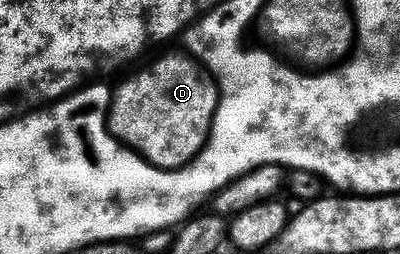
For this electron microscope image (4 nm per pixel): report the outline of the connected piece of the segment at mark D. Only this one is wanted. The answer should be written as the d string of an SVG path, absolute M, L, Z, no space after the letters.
M166 56L155 62L151 68L135 74L131 80L126 80L113 93L110 113L107 116L109 133L125 148L134 148L134 156L140 158L150 170L164 170L168 174L187 172L200 160L200 150L206 148L210 141L210 131L214 129L214 119L218 113L220 93L218 82L203 65L193 56Z

